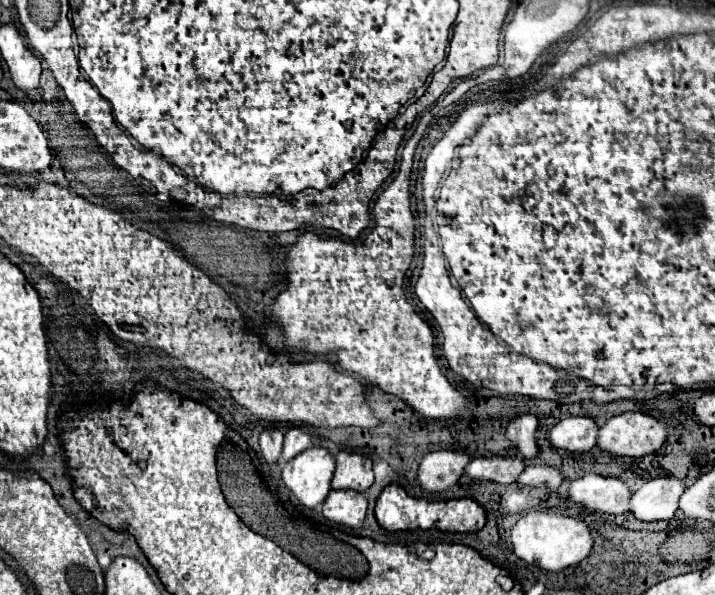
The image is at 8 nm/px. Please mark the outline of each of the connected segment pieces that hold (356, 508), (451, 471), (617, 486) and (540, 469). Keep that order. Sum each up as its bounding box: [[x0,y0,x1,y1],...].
[[324,493,368,529],[418,451,468,493],[566,473,632,515],[516,465,562,489]]

